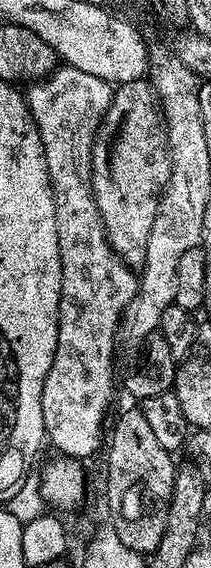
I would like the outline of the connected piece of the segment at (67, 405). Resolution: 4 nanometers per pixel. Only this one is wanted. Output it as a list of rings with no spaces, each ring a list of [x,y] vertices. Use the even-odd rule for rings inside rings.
[[[70,66],[56,67],[50,76],[28,88],[27,109],[41,134],[53,190],[61,262],[57,350],[41,394],[43,430],[58,455],[86,461],[105,444],[103,419],[115,388],[117,392],[115,336],[117,340],[123,312],[139,290],[138,275],[109,246],[88,180],[95,135],[109,108],[113,88],[106,80]]]

